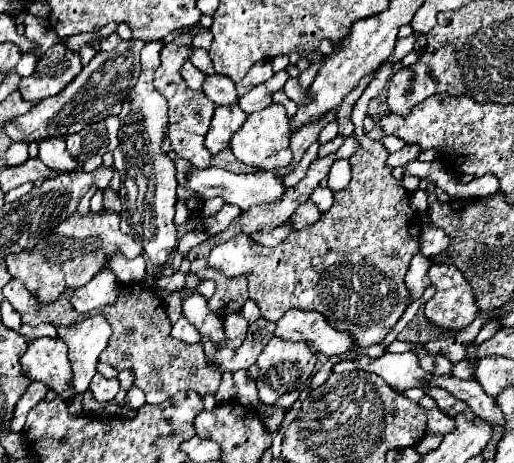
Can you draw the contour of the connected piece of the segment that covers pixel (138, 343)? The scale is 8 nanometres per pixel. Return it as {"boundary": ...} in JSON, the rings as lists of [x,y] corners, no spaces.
{"boundary":[[[141,284],[121,286],[121,298],[113,306],[101,308],[97,314],[105,316],[113,334],[99,362],[107,362],[117,370],[131,370],[137,386],[145,392],[147,404],[161,404],[181,390],[193,390],[197,394],[215,394],[221,382],[221,370],[207,366],[203,344],[185,344],[173,340],[171,322],[155,296],[155,288]]]}

